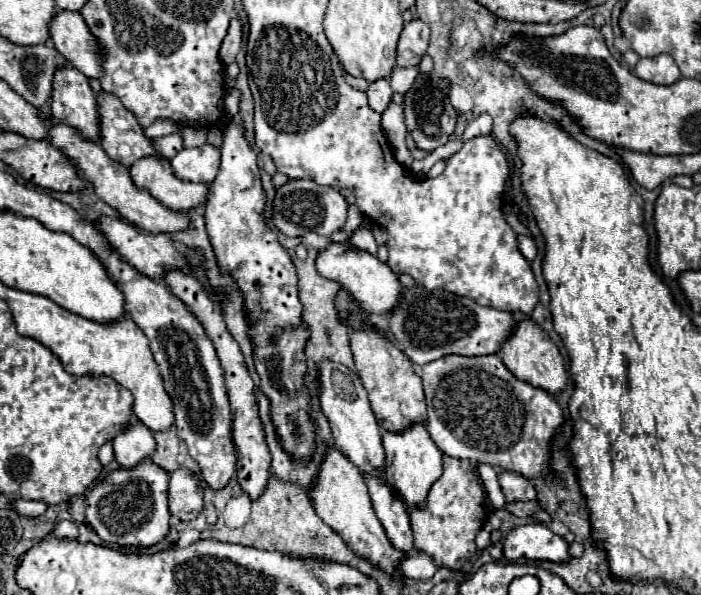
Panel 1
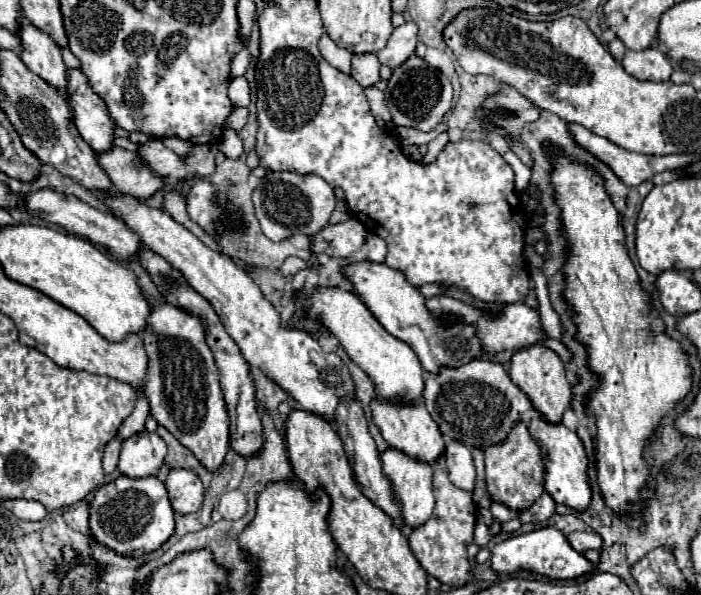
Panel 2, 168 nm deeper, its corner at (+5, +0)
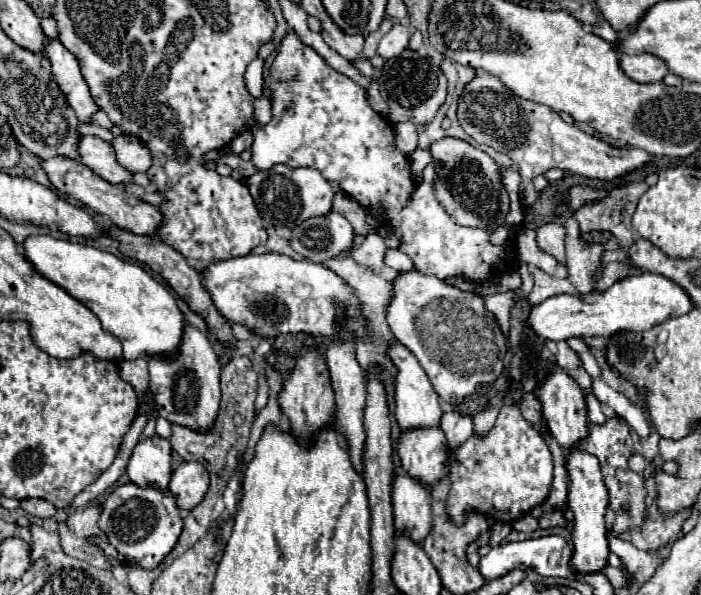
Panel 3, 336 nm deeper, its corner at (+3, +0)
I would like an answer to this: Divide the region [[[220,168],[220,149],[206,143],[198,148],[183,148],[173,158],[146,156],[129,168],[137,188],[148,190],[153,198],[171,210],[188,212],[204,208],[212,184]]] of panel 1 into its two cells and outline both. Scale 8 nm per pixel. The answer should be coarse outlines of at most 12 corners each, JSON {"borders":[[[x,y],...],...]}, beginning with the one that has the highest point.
{"borders":[[[206,143],[170,158],[175,176],[211,185],[220,149]],[[170,159],[129,168],[137,188],[171,210],[204,208],[209,185],[175,176]]]}

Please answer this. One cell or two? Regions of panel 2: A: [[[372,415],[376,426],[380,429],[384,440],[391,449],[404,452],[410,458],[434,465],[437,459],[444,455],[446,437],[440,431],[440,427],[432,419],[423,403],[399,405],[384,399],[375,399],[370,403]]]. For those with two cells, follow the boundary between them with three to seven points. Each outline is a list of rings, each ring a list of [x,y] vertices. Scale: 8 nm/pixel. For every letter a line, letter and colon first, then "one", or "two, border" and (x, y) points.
A: one

